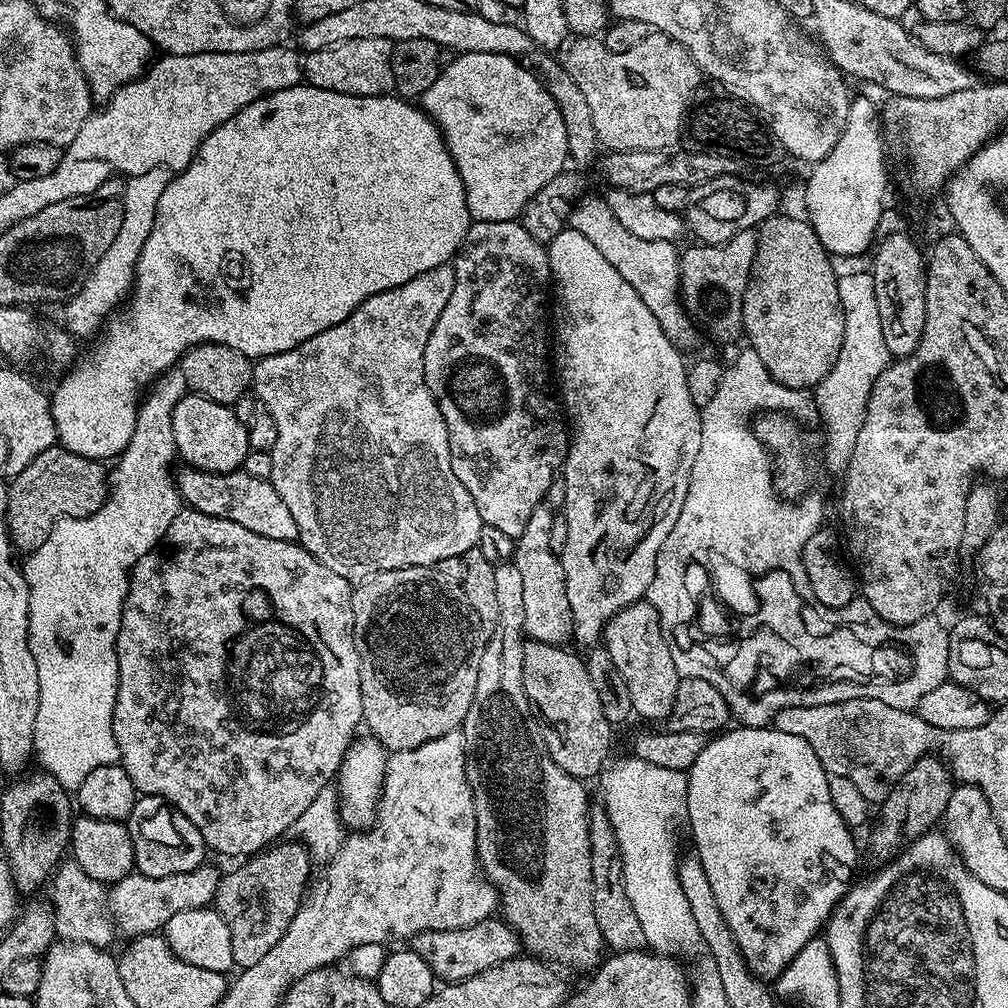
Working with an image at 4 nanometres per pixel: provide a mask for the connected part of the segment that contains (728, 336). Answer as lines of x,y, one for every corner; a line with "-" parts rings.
757,229
742,230
721,244
693,243
693,248
680,252
680,295
682,303
697,321
704,320
704,328
716,340
732,340
744,331
742,322
742,302
748,285
748,275
752,273
754,254
758,250

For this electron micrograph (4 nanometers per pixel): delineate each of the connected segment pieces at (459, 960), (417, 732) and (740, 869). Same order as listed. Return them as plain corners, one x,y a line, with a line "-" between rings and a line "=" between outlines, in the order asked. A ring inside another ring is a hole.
491,916
474,926
458,930
422,931
410,938
410,948
430,966
433,977
443,983
456,983
498,962
512,960
519,955
522,945
517,933
503,919
=
431,565
426,567
400,567
398,570
380,571
378,574
361,581
353,589
351,612
354,646
358,650
358,658
360,659
363,723
366,728
368,724
367,731
375,736
376,740
389,753
414,750
434,738
442,738
446,734
457,731
463,725
466,714
470,710
470,702
474,702
474,686
478,686
478,658
484,652
483,643
477,640
476,644
476,632
481,630
484,620
466,601
463,587
459,583
438,574
435,567
=
736,726
731,730
721,731
707,741
705,749
698,754
697,761
686,772
688,778
688,799
686,801
686,821
692,827
692,840
696,843
694,854
702,862
702,870
706,870
706,879
710,881
710,890
714,890
714,898
718,902
718,910
722,910
722,918
726,918
726,926
734,934
738,946
742,950
748,969
765,982
775,981
784,973
784,968
794,962
794,954
806,946
806,942
817,939
827,925
840,899
845,896
853,883
852,871
856,868
856,840
853,829
846,826
842,814
834,810
834,802
830,799
828,771
818,762
818,754
810,750
810,745
798,734
782,734
782,730
765,726
763,728
745,728

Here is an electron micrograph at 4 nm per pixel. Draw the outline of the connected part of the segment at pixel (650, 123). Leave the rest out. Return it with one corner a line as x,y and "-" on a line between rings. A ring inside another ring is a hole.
652,30
646,38
642,38
642,42
638,42
638,46
630,46
630,50
612,52
604,45
603,39
581,36
567,45
567,52
568,57
563,57
562,63
568,69
570,78
578,82
578,90
582,90
586,102
590,105
597,141
603,147
605,144
605,149
613,152
626,150
662,152
681,143
684,118
688,115
689,104
701,87
699,84
700,80
702,81
702,73
691,54
677,40

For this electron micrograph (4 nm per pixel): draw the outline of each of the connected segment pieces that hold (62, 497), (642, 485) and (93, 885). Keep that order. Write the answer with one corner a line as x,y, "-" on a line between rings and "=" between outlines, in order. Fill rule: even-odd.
53,446
50,450
42,450
26,470
11,477
8,484
8,505
6,518
8,519
8,533
12,539
13,549
30,554
50,534
53,526
62,518
82,518
98,511
108,499
109,485
106,483
106,468
99,460
91,460
82,454
74,454
70,450
=
570,226
564,227
553,240
547,241
546,247
550,280
554,285
554,364
560,367
560,388
564,391
562,408
570,425
568,457
562,469
566,550
560,556
560,561
566,574
566,598
572,611
572,636
580,644
596,646
601,643
604,628
615,612
647,597
650,582
654,582
658,550
666,542
666,534
674,530
678,514
682,514
683,503
686,502
690,470
694,466
694,458
698,458
698,446
702,446
702,422
700,409
694,406
694,398
690,398
690,390
686,386
688,369
686,360
680,357
681,349
672,344
670,338
666,338
662,326
658,326
658,318
654,318
654,314
646,310
646,302
638,298
638,290
634,290
634,286
630,286
630,282
626,282
626,278
622,278
622,274
618,274
610,262
606,262
606,257
584,235
578,234
578,230
=
73,860
63,861
53,873
50,880
50,904
55,914
55,928
57,935
66,942
83,943
94,945
96,948
107,949
114,938
114,930
107,914
112,915
112,920
125,932
128,938
144,936
148,933
159,933
182,910
194,910
195,908
207,908
216,899
216,891
220,885
221,869
216,869
211,862
199,864
194,870
186,870
182,874
170,874
166,878
150,878
133,874
122,878
117,884
111,885
108,889
105,885
90,878
88,874

